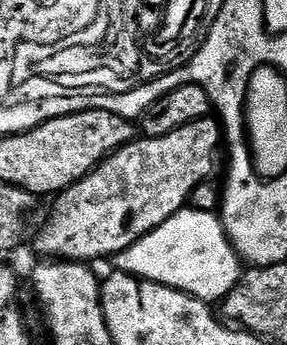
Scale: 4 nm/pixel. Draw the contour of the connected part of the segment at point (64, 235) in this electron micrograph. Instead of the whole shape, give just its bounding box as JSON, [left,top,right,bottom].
[35,116,224,264]

